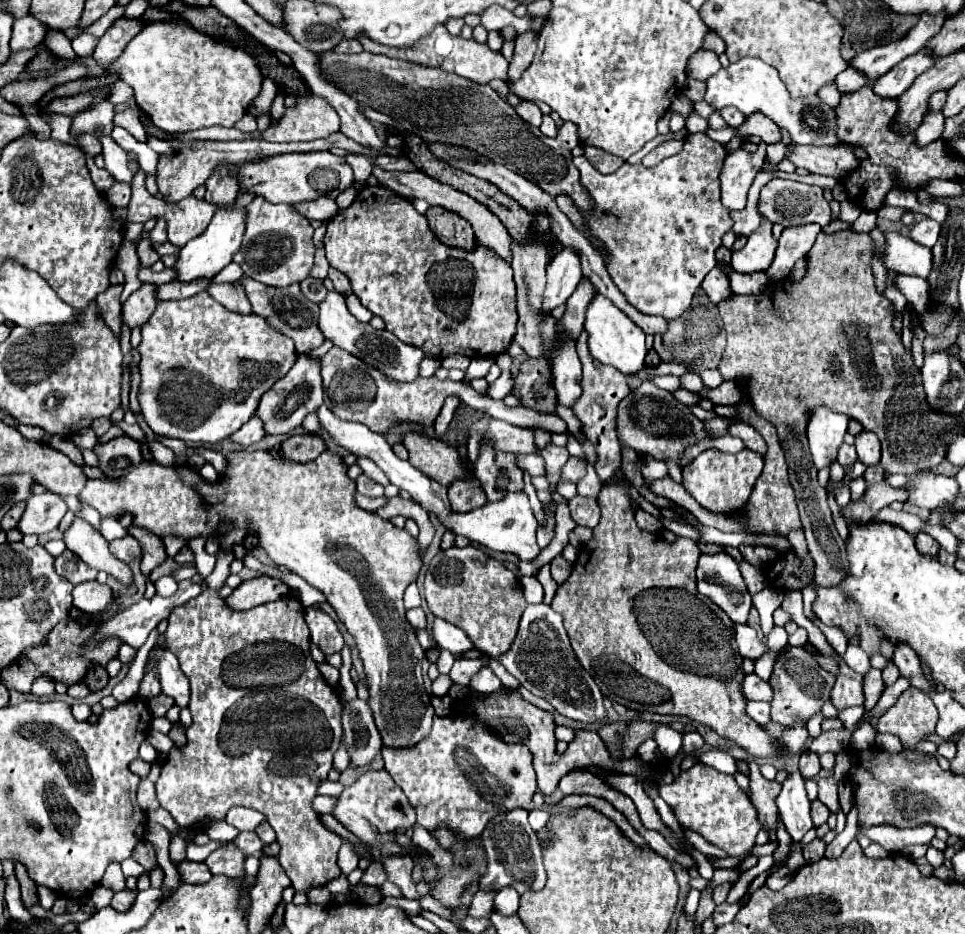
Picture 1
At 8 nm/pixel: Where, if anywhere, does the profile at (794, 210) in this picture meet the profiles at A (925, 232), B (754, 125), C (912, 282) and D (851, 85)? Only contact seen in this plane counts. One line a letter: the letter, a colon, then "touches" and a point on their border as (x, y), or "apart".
A: apart
B: apart
C: apart
D: apart

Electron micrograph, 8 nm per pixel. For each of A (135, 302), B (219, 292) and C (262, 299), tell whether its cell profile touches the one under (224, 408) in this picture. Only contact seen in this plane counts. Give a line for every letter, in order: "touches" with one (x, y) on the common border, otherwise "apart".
A: touches (151, 315)
B: touches (224, 305)
C: touches (277, 330)

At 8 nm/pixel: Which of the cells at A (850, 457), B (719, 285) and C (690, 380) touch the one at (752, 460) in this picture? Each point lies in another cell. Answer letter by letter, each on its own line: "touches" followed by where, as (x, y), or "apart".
A: apart
B: apart
C: apart

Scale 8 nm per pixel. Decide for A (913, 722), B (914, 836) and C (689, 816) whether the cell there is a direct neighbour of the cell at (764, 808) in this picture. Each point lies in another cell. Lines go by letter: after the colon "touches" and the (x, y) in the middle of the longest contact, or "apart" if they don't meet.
A: apart
B: apart
C: touches (753, 806)

